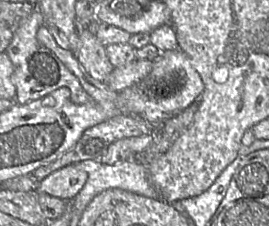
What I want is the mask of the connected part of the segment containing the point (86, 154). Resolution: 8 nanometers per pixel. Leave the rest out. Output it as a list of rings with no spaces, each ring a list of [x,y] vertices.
[[[116,115],[87,128],[77,143],[56,160],[35,169],[30,175],[41,181],[47,175],[66,165],[85,161],[100,161],[109,145],[123,138],[147,135],[153,127],[145,119],[135,115]]]

